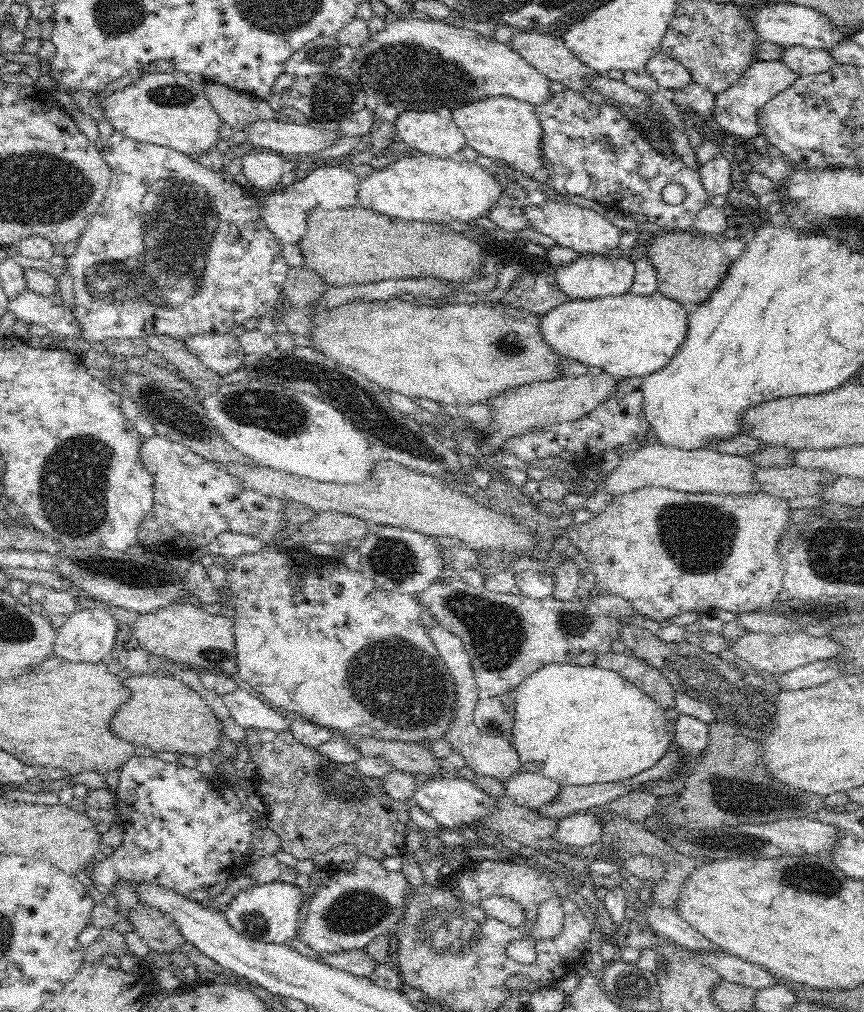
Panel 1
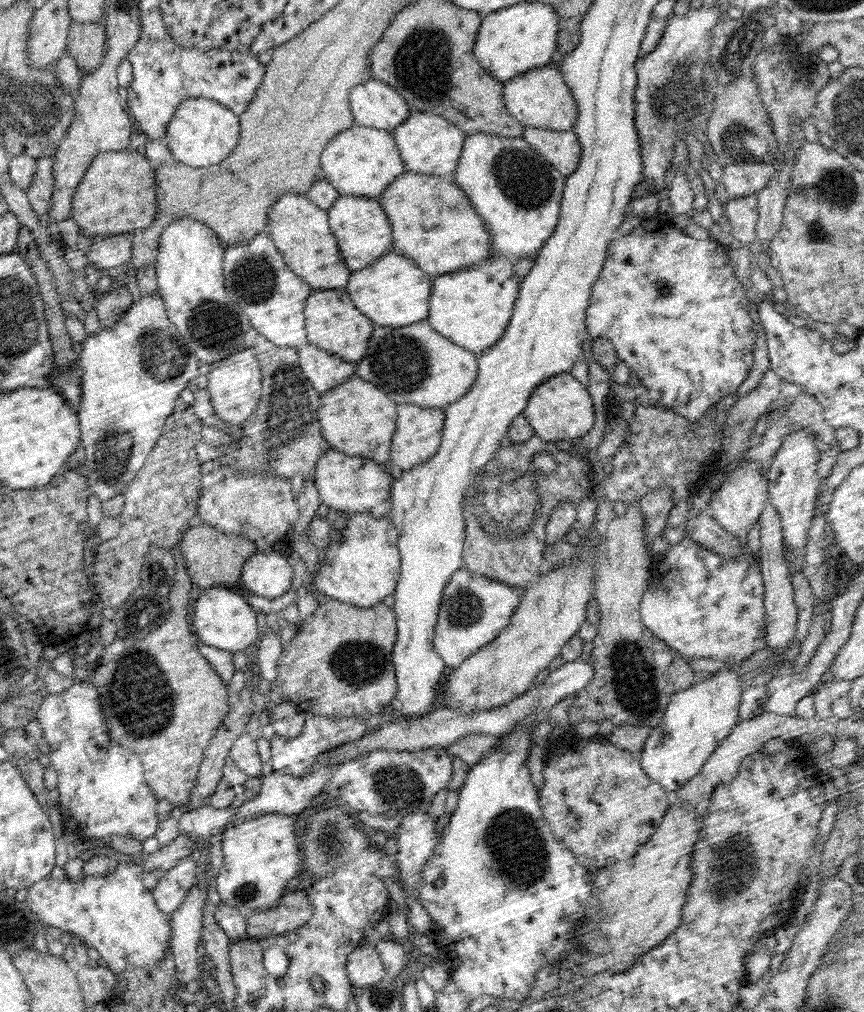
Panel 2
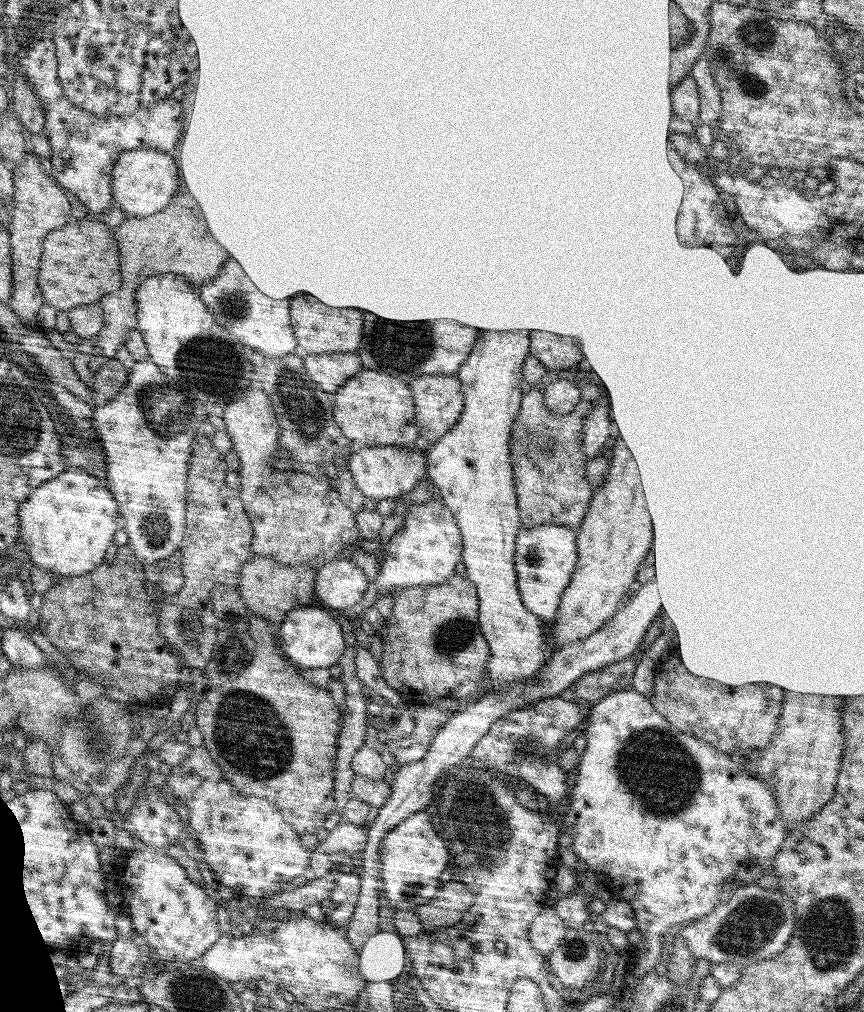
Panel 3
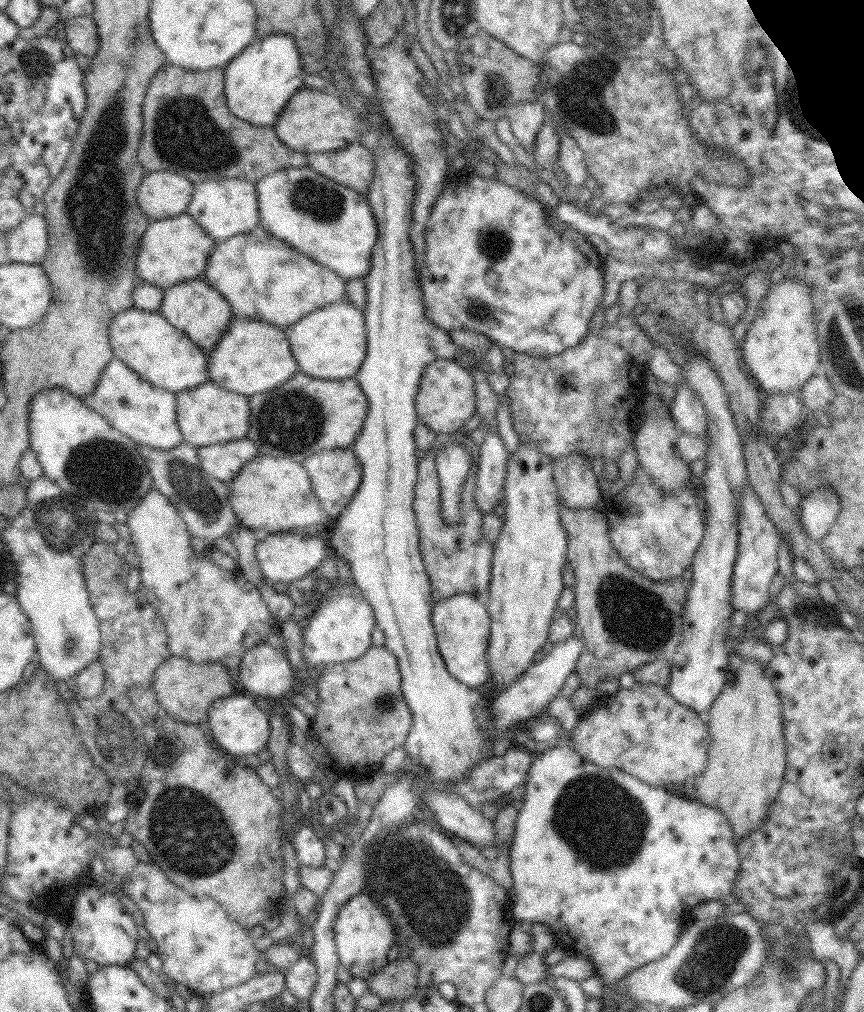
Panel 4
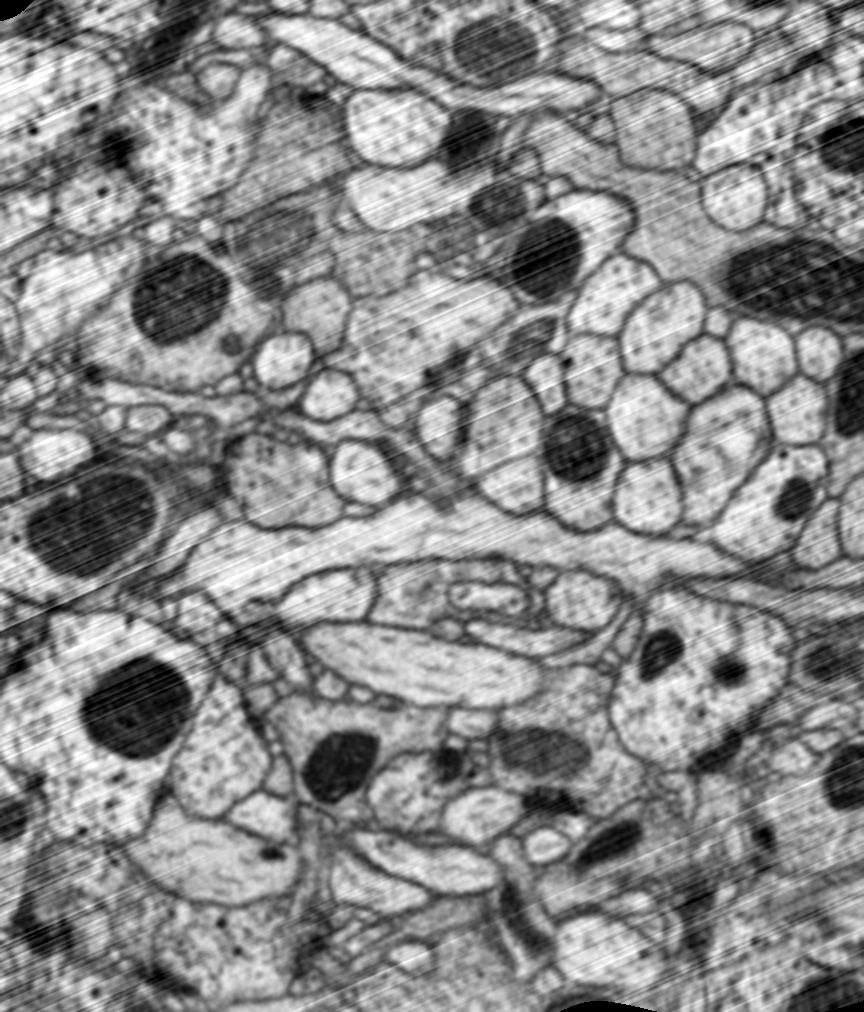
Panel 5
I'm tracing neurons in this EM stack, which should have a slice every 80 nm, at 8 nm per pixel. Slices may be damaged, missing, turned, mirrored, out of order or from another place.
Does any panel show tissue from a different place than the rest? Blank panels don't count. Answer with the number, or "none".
1

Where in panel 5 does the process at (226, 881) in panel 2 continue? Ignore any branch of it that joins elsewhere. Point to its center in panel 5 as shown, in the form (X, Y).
(51, 456)

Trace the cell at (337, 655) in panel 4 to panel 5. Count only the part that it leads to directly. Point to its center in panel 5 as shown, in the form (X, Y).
(358, 473)

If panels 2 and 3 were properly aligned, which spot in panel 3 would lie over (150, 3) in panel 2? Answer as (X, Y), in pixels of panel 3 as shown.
(49, 75)

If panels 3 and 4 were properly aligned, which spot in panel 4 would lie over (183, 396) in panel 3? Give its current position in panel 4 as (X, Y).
(78, 504)

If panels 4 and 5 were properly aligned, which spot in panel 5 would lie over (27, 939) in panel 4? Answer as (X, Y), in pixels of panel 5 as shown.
(93, 122)

